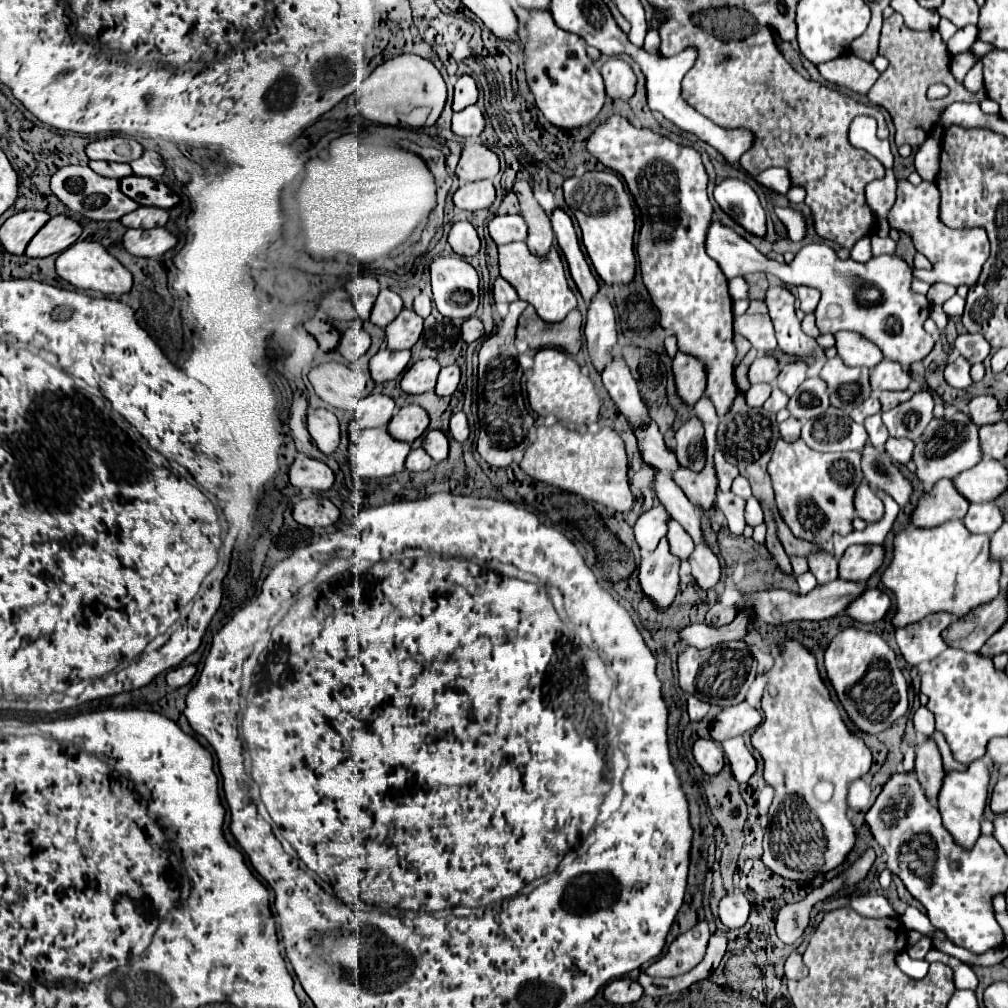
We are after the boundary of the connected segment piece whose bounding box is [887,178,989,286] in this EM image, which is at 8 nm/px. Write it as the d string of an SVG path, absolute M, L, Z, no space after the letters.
M899 178L897 180L897 200L887 214L887 222L891 230L903 232L911 236L913 246L921 252L929 262L931 270L917 270L915 276L927 284L945 282L951 286L973 286L981 274L983 264L989 258L989 240L985 230L969 228L969 230L953 230L939 220L939 190L935 182L921 182L913 186L911 182Z

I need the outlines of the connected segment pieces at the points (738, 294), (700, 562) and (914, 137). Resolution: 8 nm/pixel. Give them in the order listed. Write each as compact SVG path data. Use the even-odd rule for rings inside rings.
M735 276L729 280L731 298L749 298L749 282L743 276Z
M697 544L689 556L689 564L691 564L693 576L697 578L701 588L711 588L717 584L719 574L721 574L721 566L719 566L717 556L709 548Z
M893 12L893 16L889 16L883 22L879 39L879 56L885 56L889 60L889 68L879 76L879 80L873 84L867 96L873 104L883 106L891 114L895 124L897 146L901 144L909 144L913 148L921 146L931 132L939 110L943 110L951 102L981 102L981 98L985 98L985 90L979 90L977 94L969 94L963 88L963 84L955 82L955 78L949 74L949 60L943 58L943 52L945 52L943 46L931 46L930 40L931 44L943 44L937 30L911 32L909 28L905 28L903 18L897 12ZM937 82L949 86L951 92L947 98L929 100L927 88Z

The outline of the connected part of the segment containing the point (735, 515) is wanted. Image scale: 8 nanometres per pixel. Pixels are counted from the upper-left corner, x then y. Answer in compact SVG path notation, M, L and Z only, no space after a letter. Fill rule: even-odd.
M717 492L717 508L725 514L729 522L729 530L733 534L741 534L745 528L745 518L743 518L745 500L735 496L733 492Z

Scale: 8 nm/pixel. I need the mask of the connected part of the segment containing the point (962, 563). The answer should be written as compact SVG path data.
M949 520L937 528L905 528L895 536L893 558L881 574L881 584L895 596L895 616L891 624L903 628L935 612L949 612L953 618L965 618L977 606L989 604L999 596L1001 568L989 560L989 536L971 534L961 520Z

